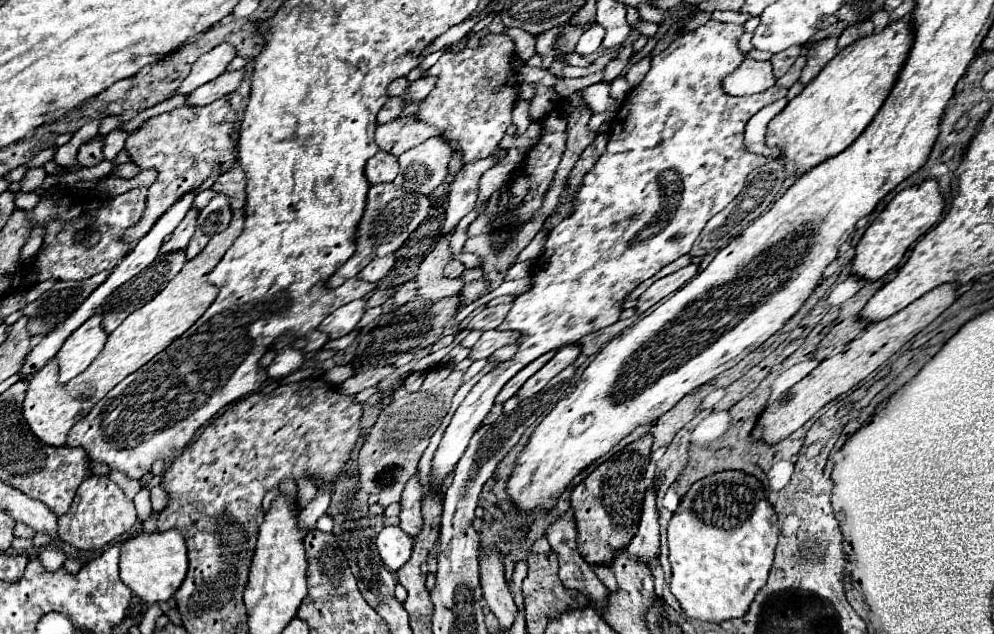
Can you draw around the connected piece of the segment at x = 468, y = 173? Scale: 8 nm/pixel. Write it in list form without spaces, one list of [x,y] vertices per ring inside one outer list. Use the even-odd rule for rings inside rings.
[[[496,156],[476,160],[474,164],[464,164],[462,170],[456,174],[452,186],[450,186],[450,204],[446,208],[446,222],[442,236],[450,234],[452,228],[472,212],[476,200],[478,200],[478,182],[480,176],[496,164]]]

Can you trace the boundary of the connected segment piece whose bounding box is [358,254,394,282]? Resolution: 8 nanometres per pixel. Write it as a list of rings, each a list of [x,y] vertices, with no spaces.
[[[394,254],[384,256],[384,258],[380,258],[380,260],[372,260],[372,262],[358,274],[358,278],[360,278],[360,280],[366,280],[366,282],[378,282],[378,280],[382,280],[382,278],[388,274],[388,270],[392,268],[392,264],[394,264]]]

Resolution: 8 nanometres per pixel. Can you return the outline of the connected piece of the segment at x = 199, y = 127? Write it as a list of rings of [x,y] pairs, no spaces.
[[[220,98],[204,108],[180,106],[166,114],[154,116],[128,136],[124,150],[128,152],[130,162],[140,170],[154,168],[158,176],[150,186],[146,212],[142,214],[138,224],[122,234],[122,242],[138,242],[140,236],[146,236],[146,232],[150,232],[150,228],[154,226],[154,220],[158,220],[158,216],[162,216],[162,212],[166,212],[166,208],[170,208],[174,200],[180,200],[186,192],[190,192],[190,188],[198,188],[204,180],[208,180],[216,166],[222,166],[220,172],[226,172],[236,164],[236,122],[238,114],[232,110],[230,102],[226,98]]]

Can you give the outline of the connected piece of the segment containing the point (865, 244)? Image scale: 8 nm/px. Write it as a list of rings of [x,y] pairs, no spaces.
[[[924,180],[922,184],[898,192],[892,202],[878,214],[878,218],[868,226],[862,240],[858,242],[856,256],[852,260],[852,274],[864,280],[878,280],[888,270],[896,268],[904,258],[906,250],[940,220],[944,206],[946,202],[940,194],[940,186],[936,180]]]

